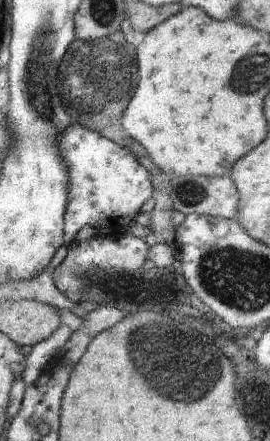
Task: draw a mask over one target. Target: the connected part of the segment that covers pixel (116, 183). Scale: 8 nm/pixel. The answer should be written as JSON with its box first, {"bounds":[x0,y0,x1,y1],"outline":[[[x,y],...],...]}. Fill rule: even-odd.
{"bounds":[55,122,153,244],"outline":[[[76,122],[62,129],[55,143],[69,176],[64,244],[74,241],[84,226],[94,226],[102,232],[116,234],[135,222],[134,218],[140,214],[142,205],[153,196],[153,184],[150,173],[128,149]]]}

